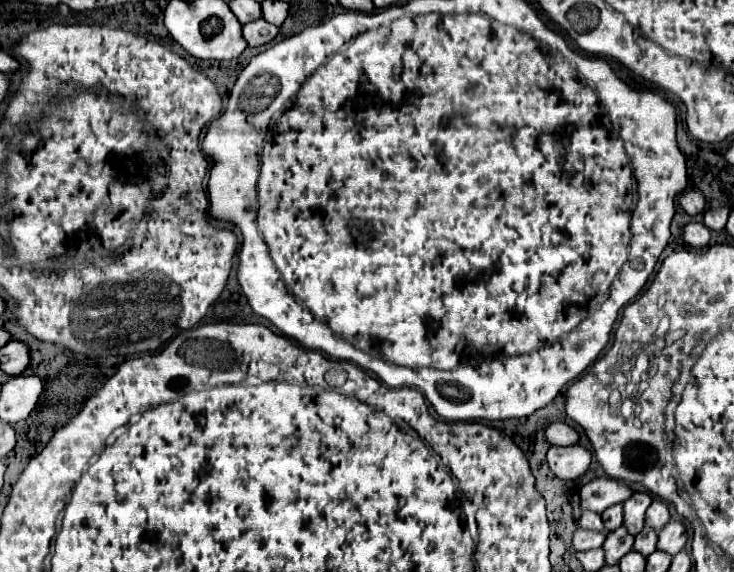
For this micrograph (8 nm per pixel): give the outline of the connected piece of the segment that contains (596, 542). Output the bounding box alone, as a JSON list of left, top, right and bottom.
[573,529,605,551]

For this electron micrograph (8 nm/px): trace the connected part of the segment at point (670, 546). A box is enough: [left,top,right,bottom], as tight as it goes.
[657,521,687,555]

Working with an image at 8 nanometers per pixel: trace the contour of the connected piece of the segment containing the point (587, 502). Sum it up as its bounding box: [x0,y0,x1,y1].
[579,477,633,513]

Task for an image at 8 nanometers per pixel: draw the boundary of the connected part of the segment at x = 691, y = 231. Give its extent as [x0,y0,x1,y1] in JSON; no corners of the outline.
[683,221,711,249]

